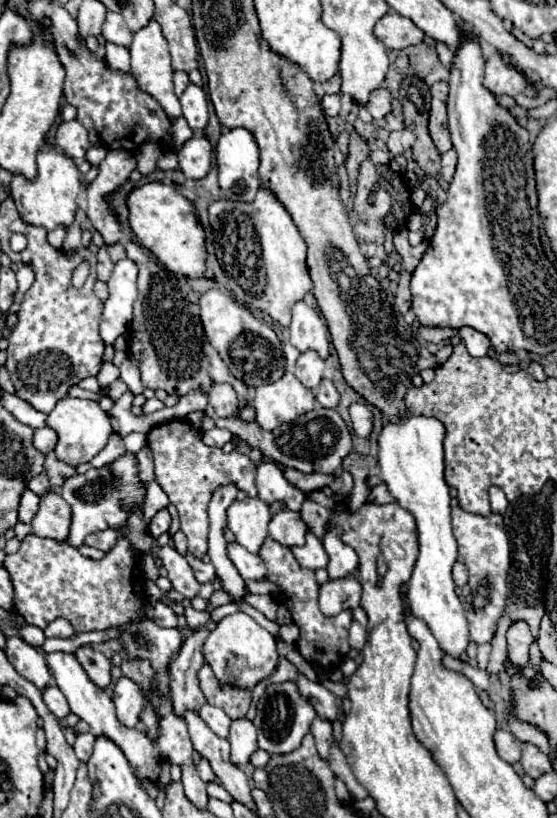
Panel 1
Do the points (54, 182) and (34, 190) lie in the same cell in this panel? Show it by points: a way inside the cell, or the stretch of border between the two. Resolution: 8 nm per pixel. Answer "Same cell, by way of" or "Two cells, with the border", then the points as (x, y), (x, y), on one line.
Same cell, by way of (44, 187)

